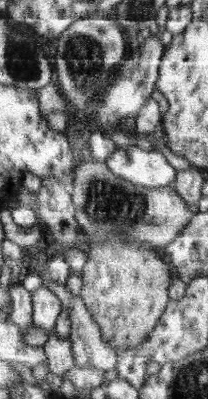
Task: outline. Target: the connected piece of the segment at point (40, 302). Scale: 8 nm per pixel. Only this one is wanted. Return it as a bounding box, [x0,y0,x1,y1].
[33,284,64,332]

